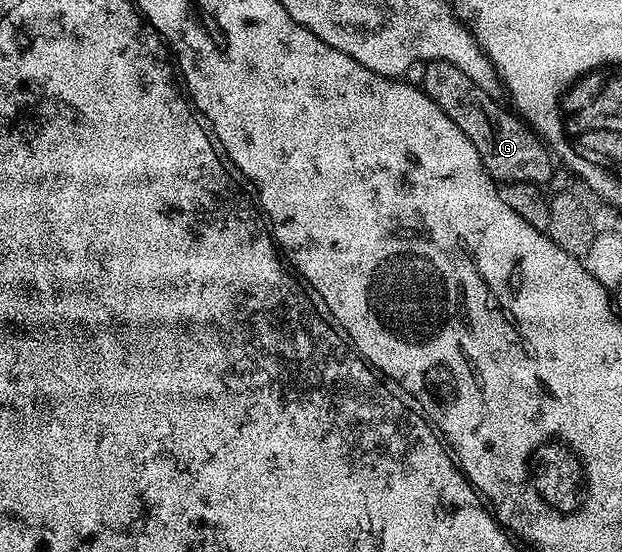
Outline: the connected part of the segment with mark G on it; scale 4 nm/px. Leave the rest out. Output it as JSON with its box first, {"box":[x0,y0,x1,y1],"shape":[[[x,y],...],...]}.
{"box":[420,60,556,185],"shape":[[[431,60],[421,69],[420,87],[460,130],[476,146],[476,154],[484,162],[488,174],[495,182],[507,184],[549,185],[552,174],[556,171],[556,160],[549,148],[542,143],[534,129],[527,126],[509,107],[501,108],[493,96],[484,94],[472,78],[464,75],[464,70],[456,70],[452,62]]]}

